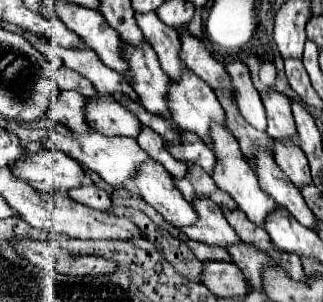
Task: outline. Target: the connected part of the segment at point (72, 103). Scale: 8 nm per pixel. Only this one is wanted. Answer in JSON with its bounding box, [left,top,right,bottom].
[48,90,90,134]

